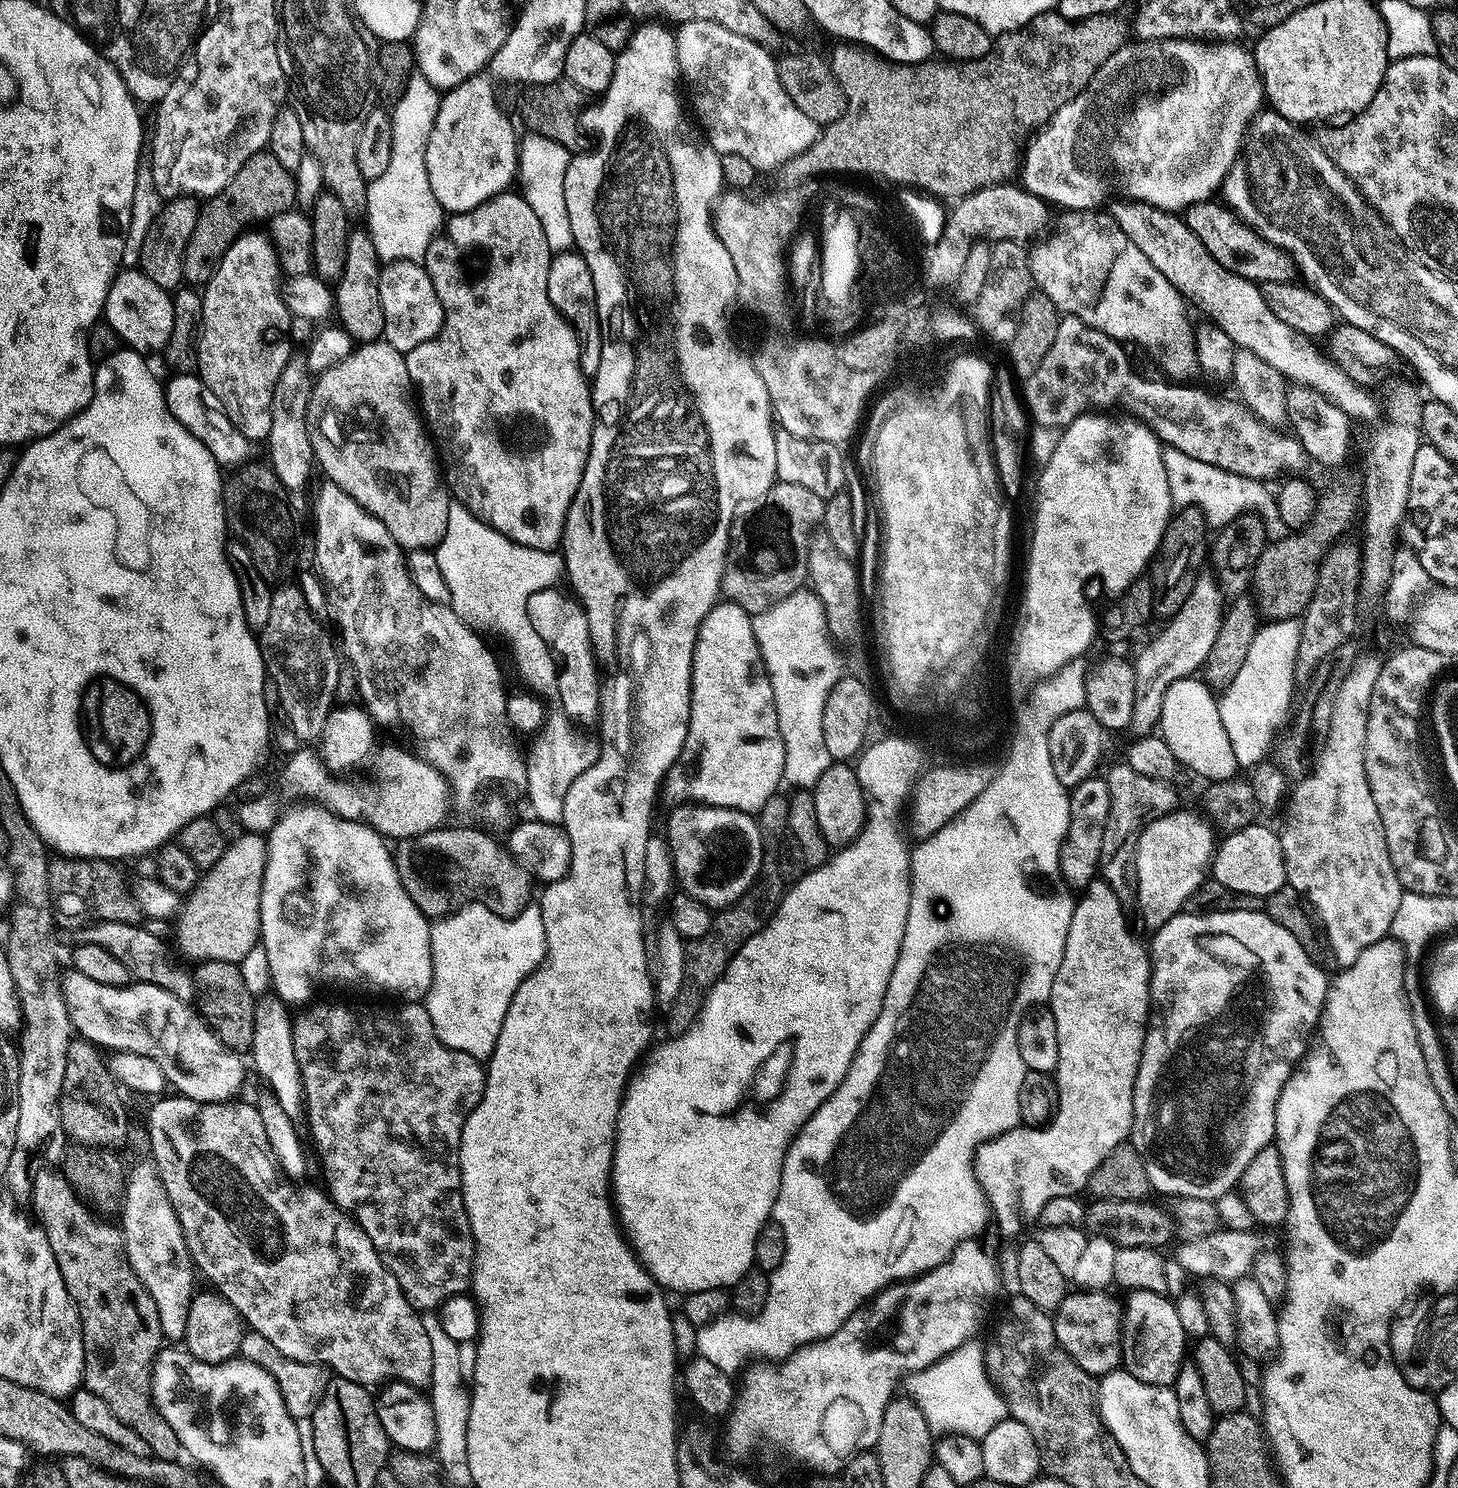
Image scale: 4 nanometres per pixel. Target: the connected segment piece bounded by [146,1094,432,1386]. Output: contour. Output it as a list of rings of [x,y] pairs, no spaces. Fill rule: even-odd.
[[[168,1094],[153,1103],[156,1105],[149,1110],[148,1122],[146,1121],[150,1155],[156,1164],[176,1216],[180,1219],[181,1232],[185,1236],[186,1246],[199,1275],[201,1277],[204,1275],[212,1283],[209,1285],[231,1302],[234,1310],[238,1310],[238,1314],[251,1331],[262,1334],[266,1342],[270,1342],[270,1346],[274,1346],[294,1362],[327,1366],[335,1375],[365,1386],[393,1380],[403,1380],[406,1384],[417,1386],[427,1385],[432,1379],[432,1355],[430,1338],[426,1338],[426,1326],[421,1313],[408,1301],[402,1286],[398,1286],[398,1278],[394,1278],[394,1274],[390,1274],[390,1270],[385,1266],[384,1258],[377,1252],[374,1242],[370,1242],[370,1238],[366,1238],[364,1231],[356,1225],[356,1221],[337,1208],[325,1193],[323,1196],[316,1188],[295,1192],[292,1189],[295,1187],[291,1183],[281,1179],[276,1161],[272,1159],[272,1151],[268,1148],[266,1126],[262,1126],[259,1107],[255,1103],[236,1103],[240,1102],[207,1104],[179,1094]]]

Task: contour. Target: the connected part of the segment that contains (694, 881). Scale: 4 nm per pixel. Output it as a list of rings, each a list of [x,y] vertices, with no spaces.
[[[692,802],[681,803],[669,814],[666,839],[672,852],[675,883],[686,894],[690,894],[690,898],[698,898],[698,902],[713,910],[729,908],[755,884],[761,873],[760,862],[766,853],[766,836],[749,813],[733,808],[697,806]]]

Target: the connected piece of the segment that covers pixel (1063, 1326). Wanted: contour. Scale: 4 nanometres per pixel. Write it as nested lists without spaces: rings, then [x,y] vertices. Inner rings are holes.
[[[1074,1290],[1063,1298],[1052,1317],[1056,1343],[1080,1369],[1094,1378],[1115,1371],[1122,1362],[1119,1332],[1122,1316],[1117,1304],[1102,1290]]]

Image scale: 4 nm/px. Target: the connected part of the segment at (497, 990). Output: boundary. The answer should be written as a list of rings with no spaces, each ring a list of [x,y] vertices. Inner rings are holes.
[[[529,902],[517,916],[502,921],[488,915],[484,908],[470,907],[456,919],[445,921],[431,934],[432,985],[422,1003],[434,1022],[438,1038],[447,1048],[462,1050],[475,1060],[484,1062],[491,1056],[498,1042],[498,1030],[502,1030],[502,1018],[510,1010],[510,998],[514,990],[536,967],[546,954],[546,930],[542,926],[542,910],[539,903]]]

